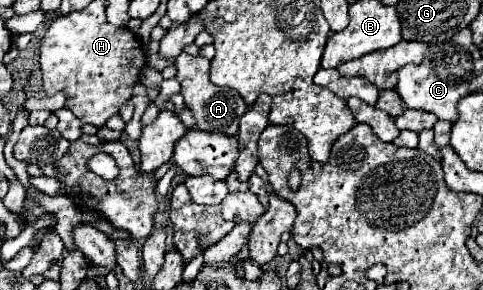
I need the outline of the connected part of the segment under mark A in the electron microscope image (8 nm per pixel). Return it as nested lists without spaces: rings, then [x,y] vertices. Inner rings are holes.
[[[182,53],[176,61],[174,61],[178,73],[176,79],[182,85],[182,95],[184,101],[188,105],[188,109],[194,113],[196,117],[196,127],[202,131],[214,131],[214,133],[224,133],[224,135],[236,135],[238,133],[238,121],[244,115],[244,111],[248,109],[246,103],[242,101],[240,93],[228,89],[228,87],[218,87],[212,85],[212,81],[208,79],[210,73],[210,59],[202,57],[202,55],[188,55]]]

